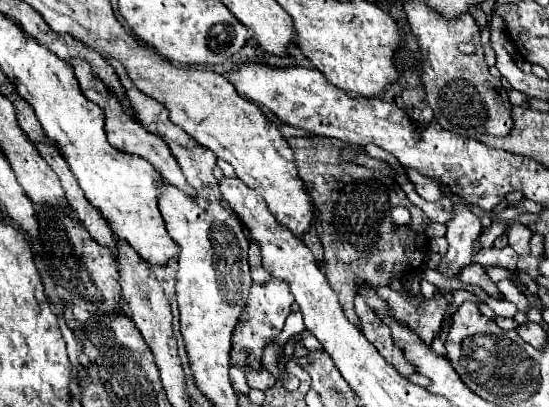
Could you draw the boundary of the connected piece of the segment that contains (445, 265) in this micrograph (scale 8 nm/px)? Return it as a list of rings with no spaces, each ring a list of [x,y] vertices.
[[[454,203],[452,205],[452,219],[446,223],[446,239],[450,243],[446,255],[440,261],[438,271],[448,275],[448,273],[458,273],[462,267],[466,267],[472,261],[472,247],[474,241],[480,235],[480,219],[470,211],[468,205],[464,203]]]

